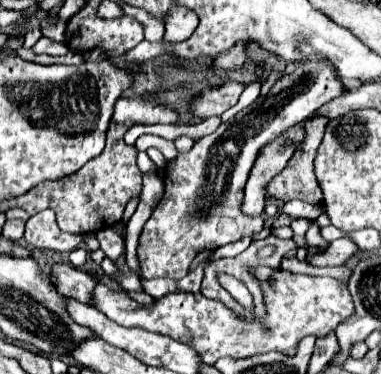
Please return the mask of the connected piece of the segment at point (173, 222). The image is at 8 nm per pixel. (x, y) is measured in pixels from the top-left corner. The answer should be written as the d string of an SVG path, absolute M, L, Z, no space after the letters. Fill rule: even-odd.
M312 59L308 63L298 65L290 75L278 79L266 95L260 95L250 107L240 111L230 121L222 123L212 135L202 137L194 143L194 147L188 153L178 153L176 159L172 159L166 165L164 171L164 197L154 207L152 217L146 221L140 243L138 243L138 259L140 259L140 271L144 279L182 279L188 273L190 261L202 251L210 247L222 247L226 243L234 243L242 237L248 237L254 233L254 219L244 217L240 213L242 195L244 195L244 183L248 179L248 173L260 155L260 149L268 143L272 143L276 137L282 135L292 125L298 125L300 121L308 119L314 111L318 111L322 105L332 101L342 93L344 85L338 79L336 67L328 61Z

